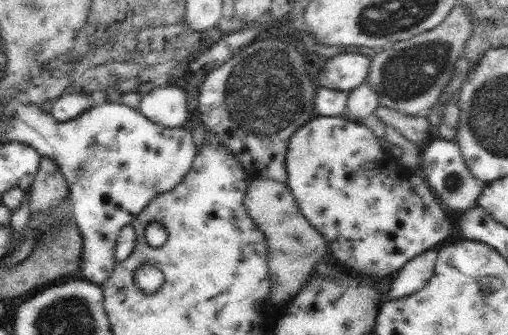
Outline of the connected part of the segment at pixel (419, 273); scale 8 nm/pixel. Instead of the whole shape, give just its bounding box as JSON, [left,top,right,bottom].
[388,249,436,299]

